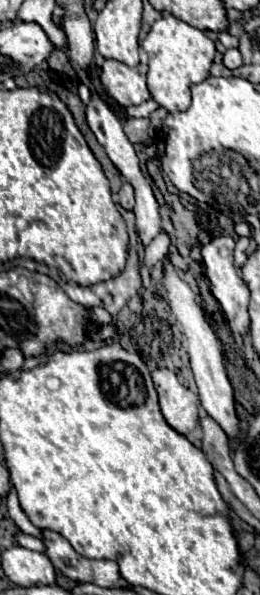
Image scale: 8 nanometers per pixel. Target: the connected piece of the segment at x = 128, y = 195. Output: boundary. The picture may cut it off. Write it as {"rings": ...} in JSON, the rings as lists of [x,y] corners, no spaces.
{"rings":[[[123,181],[123,187],[121,187],[121,191],[119,191],[119,205],[121,205],[123,209],[127,209],[127,211],[133,211],[133,205],[135,205],[133,187],[131,187],[127,181]]]}

